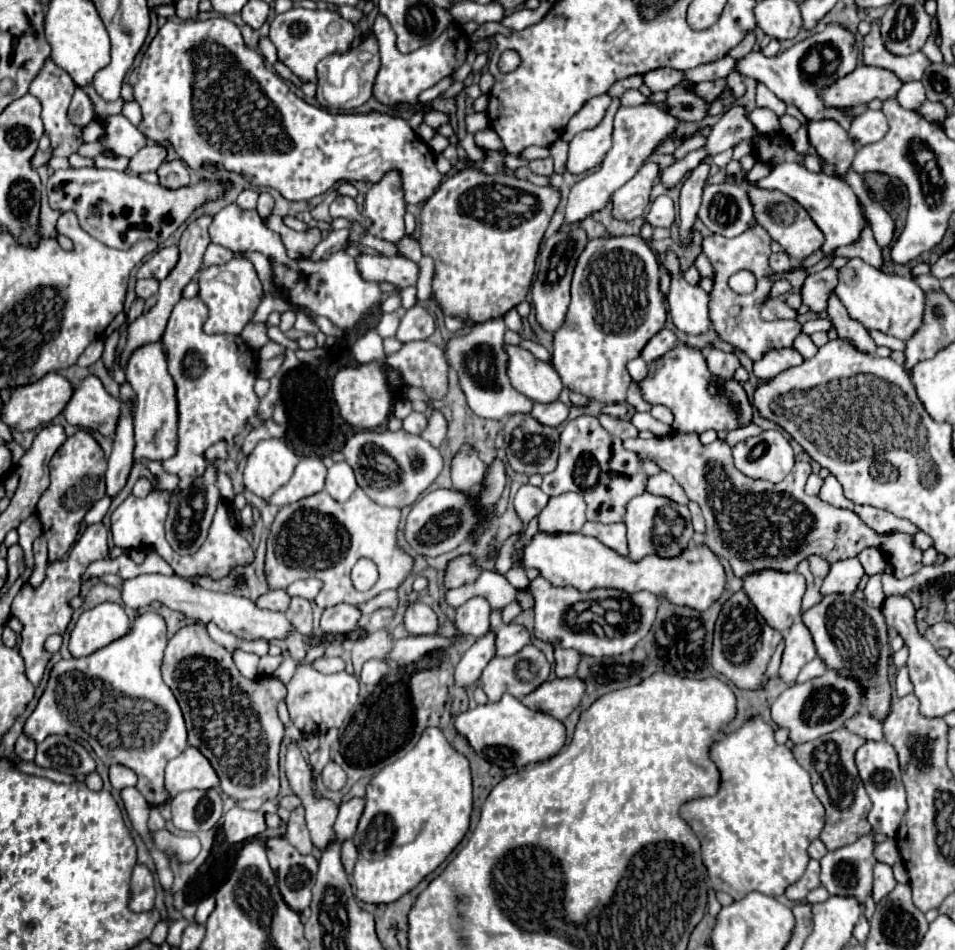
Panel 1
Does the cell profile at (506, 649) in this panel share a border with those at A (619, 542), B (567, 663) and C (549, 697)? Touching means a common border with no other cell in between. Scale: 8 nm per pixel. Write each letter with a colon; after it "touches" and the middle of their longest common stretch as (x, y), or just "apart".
A: apart
B: apart
C: apart

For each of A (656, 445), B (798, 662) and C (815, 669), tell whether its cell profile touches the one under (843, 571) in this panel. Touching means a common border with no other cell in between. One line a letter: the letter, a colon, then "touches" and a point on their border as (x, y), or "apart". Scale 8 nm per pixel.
A: touches (843, 559)
B: apart
C: apart

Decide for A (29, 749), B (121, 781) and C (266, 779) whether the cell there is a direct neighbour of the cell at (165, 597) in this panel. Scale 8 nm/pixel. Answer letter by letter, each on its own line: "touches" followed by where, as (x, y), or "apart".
A: apart
B: apart
C: touches (199, 622)

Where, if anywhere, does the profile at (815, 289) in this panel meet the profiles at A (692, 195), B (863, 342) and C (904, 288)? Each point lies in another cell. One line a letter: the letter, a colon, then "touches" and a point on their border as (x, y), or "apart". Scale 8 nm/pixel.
A: apart
B: touches (828, 300)
C: touches (838, 281)

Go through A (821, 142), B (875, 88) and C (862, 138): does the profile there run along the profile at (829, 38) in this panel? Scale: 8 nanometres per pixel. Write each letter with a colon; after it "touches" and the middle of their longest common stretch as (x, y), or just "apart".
A: touches (831, 119)
B: touches (833, 84)
C: touches (851, 123)

